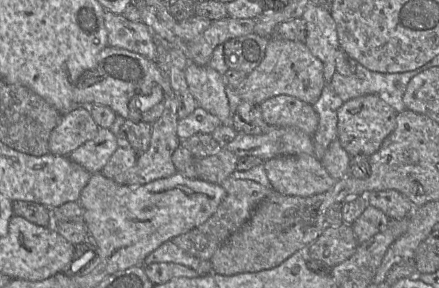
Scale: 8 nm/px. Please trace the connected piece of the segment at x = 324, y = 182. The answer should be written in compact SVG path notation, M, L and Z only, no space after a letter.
M313 154L279 156L264 161L263 165L272 190L284 195L320 194L337 181Z

